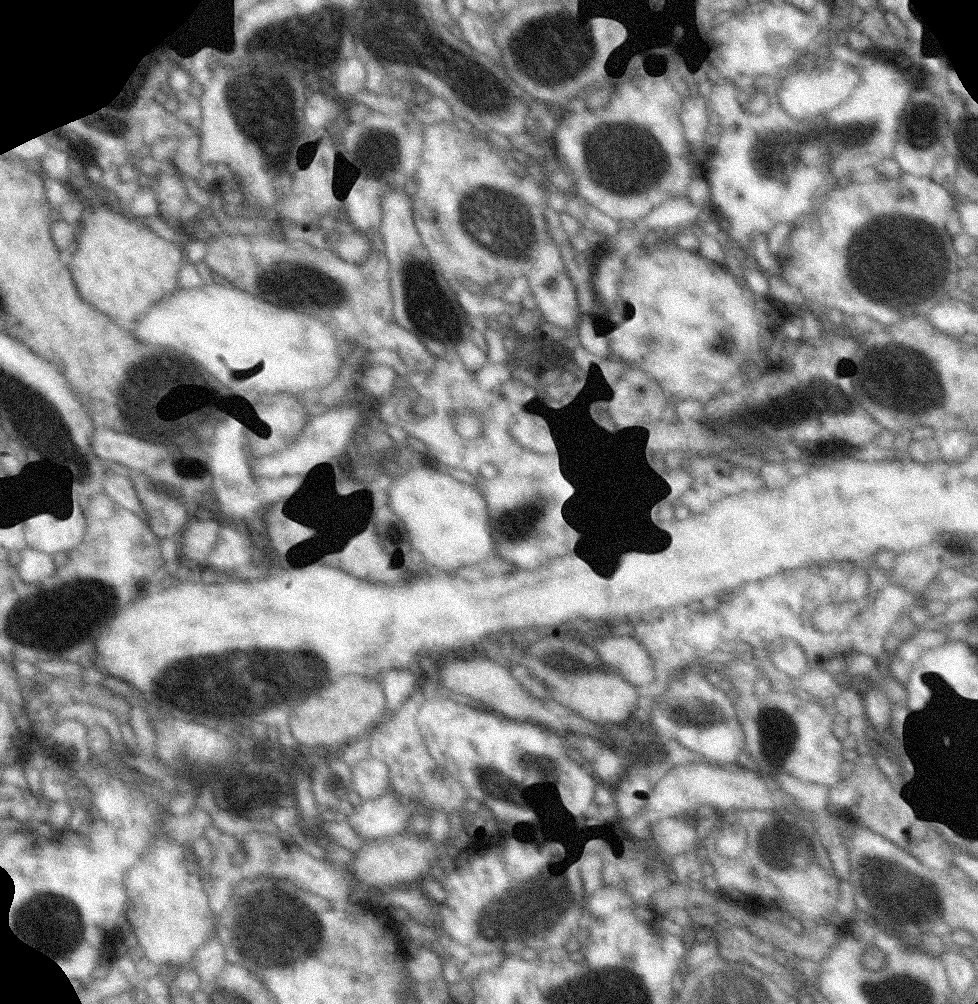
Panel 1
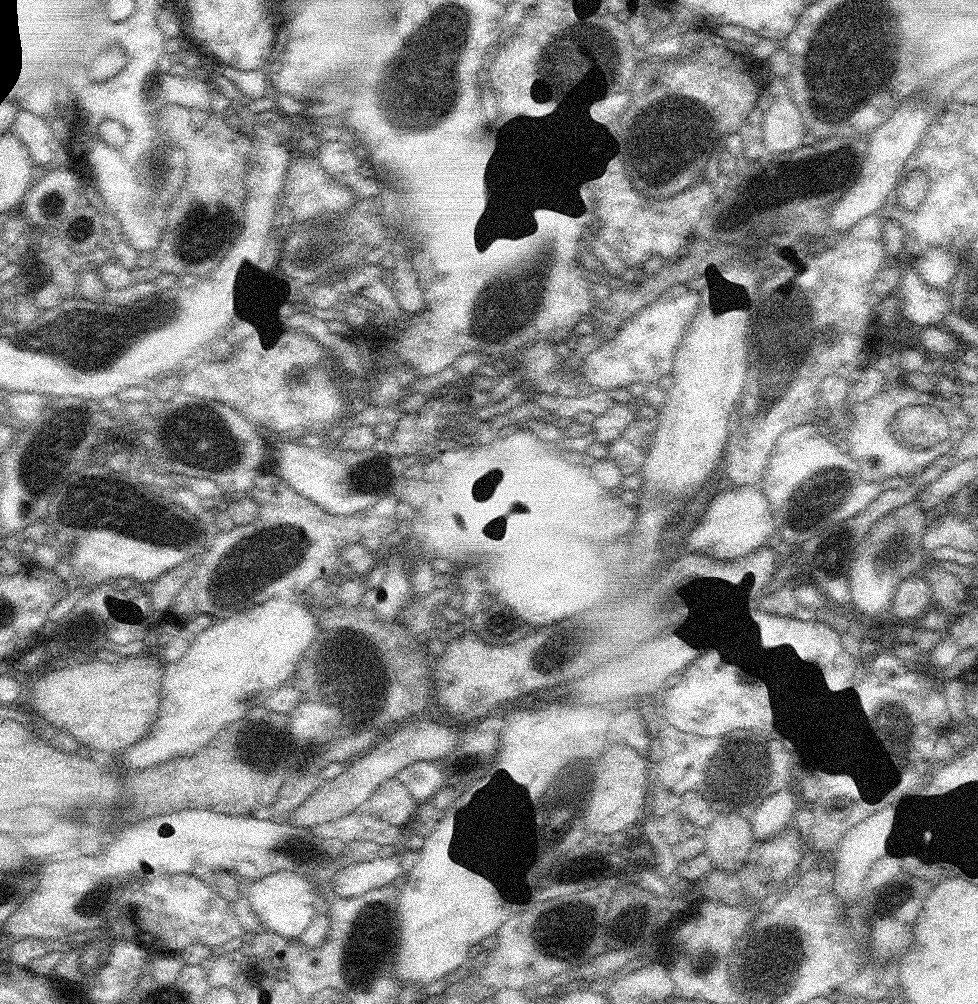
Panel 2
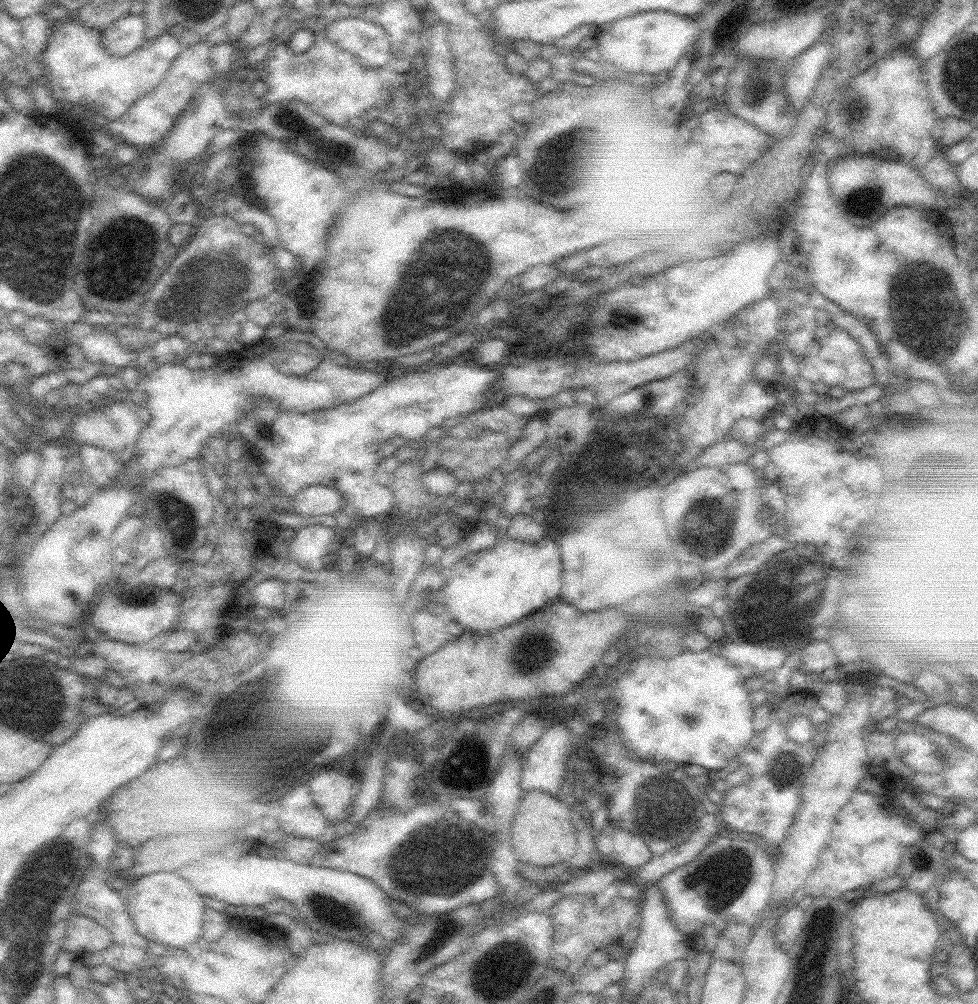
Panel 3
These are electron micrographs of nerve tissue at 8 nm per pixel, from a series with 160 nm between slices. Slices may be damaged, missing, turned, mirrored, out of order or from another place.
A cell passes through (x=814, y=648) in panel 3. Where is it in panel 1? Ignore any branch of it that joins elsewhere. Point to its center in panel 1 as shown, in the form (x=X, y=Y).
(x=672, y=836)

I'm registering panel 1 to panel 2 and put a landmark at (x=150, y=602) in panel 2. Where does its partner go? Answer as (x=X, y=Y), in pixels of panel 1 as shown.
(x=211, y=222)

